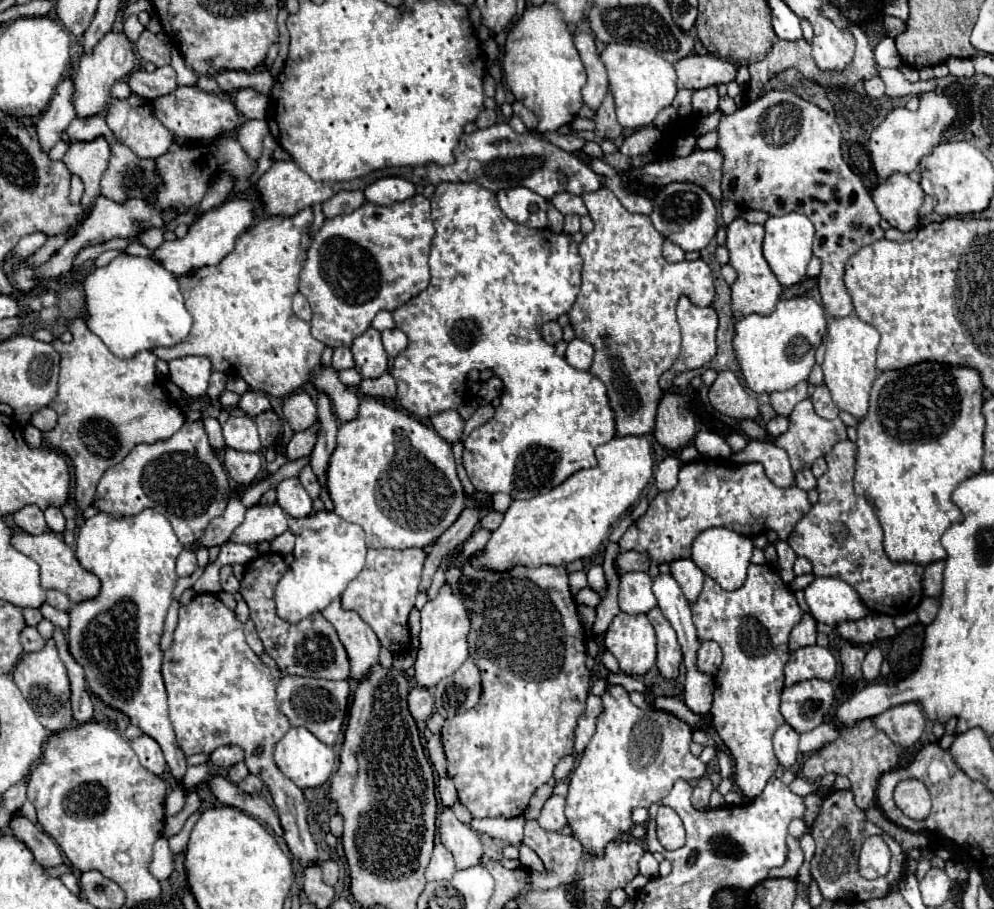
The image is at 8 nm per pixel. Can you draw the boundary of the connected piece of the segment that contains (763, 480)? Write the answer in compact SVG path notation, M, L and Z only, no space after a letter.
M699 460L683 464L679 484L653 498L649 510L623 534L619 548L621 552L643 552L653 562L663 564L675 558L689 558L695 536L713 526L729 528L749 538L763 534L765 530L775 530L781 540L787 540L793 526L809 512L809 508L811 502L807 500L805 490L797 486L777 488L757 462L735 468L729 464Z

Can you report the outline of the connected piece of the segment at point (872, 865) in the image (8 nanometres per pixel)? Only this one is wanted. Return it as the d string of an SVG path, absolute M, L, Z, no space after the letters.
M869 836L859 852L859 874L867 880L881 878L889 872L891 850L881 836Z

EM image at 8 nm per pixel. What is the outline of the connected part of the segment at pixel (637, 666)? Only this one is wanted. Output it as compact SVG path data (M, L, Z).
M619 612L613 618L613 622L611 622L611 626L605 634L605 646L617 658L619 668L629 676L641 678L655 666L655 654L657 654L657 650L655 650L655 630L653 630L653 626L651 626L651 622L647 620L645 614L631 616L631 614Z

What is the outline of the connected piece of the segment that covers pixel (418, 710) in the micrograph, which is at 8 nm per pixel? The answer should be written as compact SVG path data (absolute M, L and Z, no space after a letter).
M413 686L407 700L409 700L409 712L417 722L425 722L427 718L431 718L433 704L435 704L431 690L421 688L421 686Z

